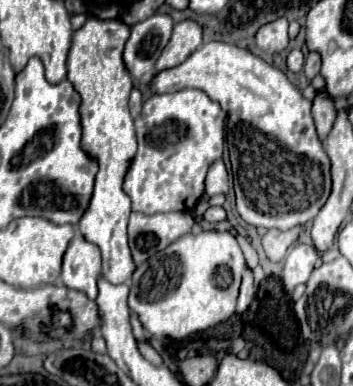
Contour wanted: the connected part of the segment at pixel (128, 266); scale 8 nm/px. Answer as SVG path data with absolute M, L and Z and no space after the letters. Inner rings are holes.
M90 17L82 29L74 31L72 49L68 53L68 81L80 95L80 147L88 157L98 161L92 199L78 223L78 231L86 241L98 245L102 253L102 275L110 283L126 283L136 269L126 235L128 215L132 213L130 197L122 189L130 161L136 155L134 121L128 111L132 77L122 61L122 49L128 35L130 25L122 21L98 21Z

